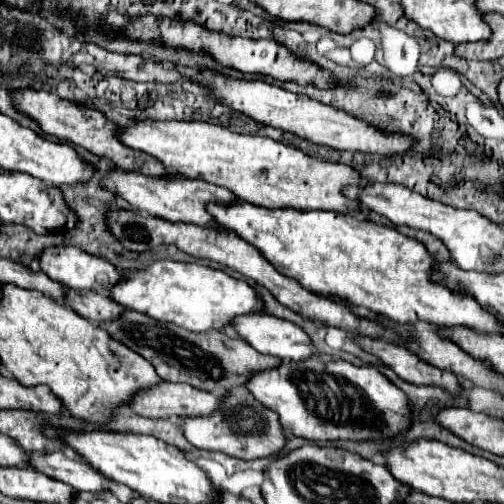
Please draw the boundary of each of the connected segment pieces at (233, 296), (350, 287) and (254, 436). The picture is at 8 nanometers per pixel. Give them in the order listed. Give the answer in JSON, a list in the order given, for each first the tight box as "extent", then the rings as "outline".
[{"extent":[108,260,262,332],"outline":[[[158,260],[144,270],[122,270],[120,274],[126,282],[122,280],[108,290],[116,304],[142,312],[160,322],[172,322],[190,332],[220,330],[238,314],[262,312],[260,298],[244,280],[234,280],[228,274],[202,264]]]},{"extent":[208,200,500,332],"outline":[[[240,200],[234,202],[234,204],[216,204],[216,202],[212,202],[212,204],[208,204],[208,214],[214,218],[214,222],[216,222],[220,228],[226,228],[226,230],[236,232],[240,238],[244,238],[244,240],[250,242],[254,248],[258,248],[258,252],[262,252],[262,256],[264,256],[280,274],[298,280],[298,282],[300,282],[306,290],[310,290],[310,292],[326,292],[326,294],[342,296],[342,298],[346,298],[346,300],[352,302],[352,304],[364,306],[364,308],[368,308],[368,310],[372,310],[372,312],[376,312],[376,314],[388,316],[390,320],[402,322],[402,324],[406,324],[406,322],[416,324],[416,322],[422,320],[422,322],[434,324],[434,326],[438,324],[438,326],[444,326],[444,328],[450,328],[450,326],[454,326],[454,324],[460,324],[460,326],[468,326],[468,328],[482,330],[482,332],[500,332],[498,320],[496,320],[492,314],[488,314],[486,310],[482,310],[480,304],[476,304],[476,300],[474,300],[472,296],[466,298],[466,294],[456,294],[456,292],[444,288],[442,284],[436,286],[436,282],[432,282],[432,278],[430,278],[430,272],[432,272],[432,268],[434,268],[434,258],[428,254],[428,250],[424,248],[424,244],[420,244],[418,240],[408,238],[408,236],[396,232],[394,228],[374,224],[374,222],[370,222],[370,220],[366,220],[366,218],[346,216],[346,214],[338,214],[338,212],[330,212],[330,210],[300,210],[300,212],[296,212],[296,208],[262,208],[262,206],[254,206],[254,204],[240,202]]]},{"extent":[182,392,284,460],"outline":[[[226,392],[220,410],[208,414],[208,416],[188,416],[182,418],[182,432],[186,440],[198,448],[198,450],[210,450],[210,452],[224,452],[228,456],[236,456],[242,460],[262,458],[270,454],[278,454],[284,448],[284,434],[278,424],[278,416],[264,408],[252,394],[248,394],[244,400]]]}]

